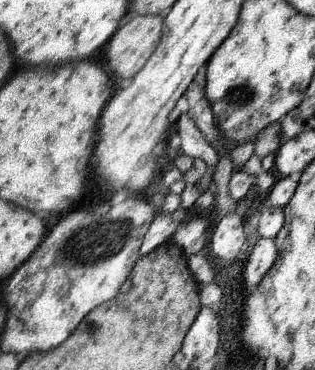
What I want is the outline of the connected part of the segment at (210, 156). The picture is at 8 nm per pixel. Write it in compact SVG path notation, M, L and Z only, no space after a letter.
M186 111L182 114L175 123L175 132L180 136L180 148L185 155L190 158L200 158L206 164L214 166L218 162L218 153L214 152L215 147L205 138L196 127L194 120L188 116Z

